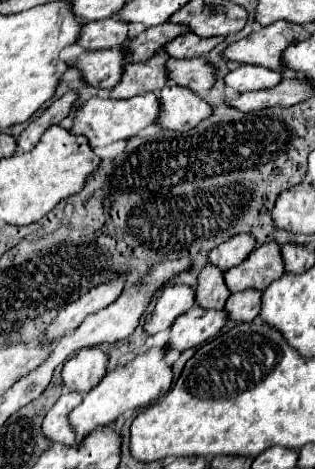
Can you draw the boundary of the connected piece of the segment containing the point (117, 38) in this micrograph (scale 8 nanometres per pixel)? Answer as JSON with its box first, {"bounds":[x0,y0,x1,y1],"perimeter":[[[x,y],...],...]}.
{"bounds":[77,18,129,50],"perimeter":[[[107,18],[99,22],[87,22],[81,30],[81,38],[77,44],[89,48],[89,50],[101,50],[101,48],[113,48],[127,40],[129,22]]]}

